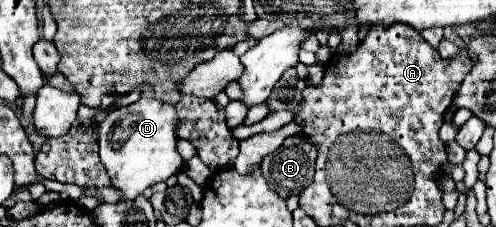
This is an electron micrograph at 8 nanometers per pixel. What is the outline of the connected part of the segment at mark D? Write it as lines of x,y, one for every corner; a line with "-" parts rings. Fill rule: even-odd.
140,98
134,104
120,106
118,110
110,112
106,120
98,126
100,160
108,170
112,186
124,192
122,198
134,200
152,184
166,182
172,174
182,170
184,160
176,150
178,142
176,128
178,128
176,108
152,98

